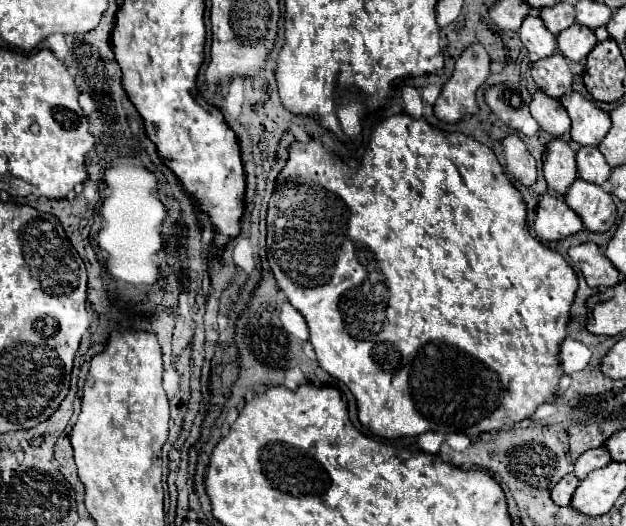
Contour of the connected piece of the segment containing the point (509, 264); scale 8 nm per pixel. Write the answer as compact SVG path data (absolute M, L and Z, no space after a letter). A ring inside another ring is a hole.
M409 115L386 116L371 134L367 153L361 167L349 169L343 161L329 155L319 141L299 143L295 141L289 151L289 161L279 173L275 193L269 201L267 213L267 255L281 291L285 291L289 303L305 317L311 343L317 353L317 361L323 371L343 381L357 399L359 421L373 435L385 439L417 437L427 431L435 433L463 433L477 439L481 433L499 431L503 425L521 423L531 419L539 405L555 399L563 367L557 359L561 341L567 337L567 323L571 319L571 303L577 291L577 277L571 265L555 251L531 237L525 223L525 199L511 185L495 153L479 141L465 137L463 133L445 133L431 127L425 119L411 119ZM389 351L401 351L401 363L387 361Z

